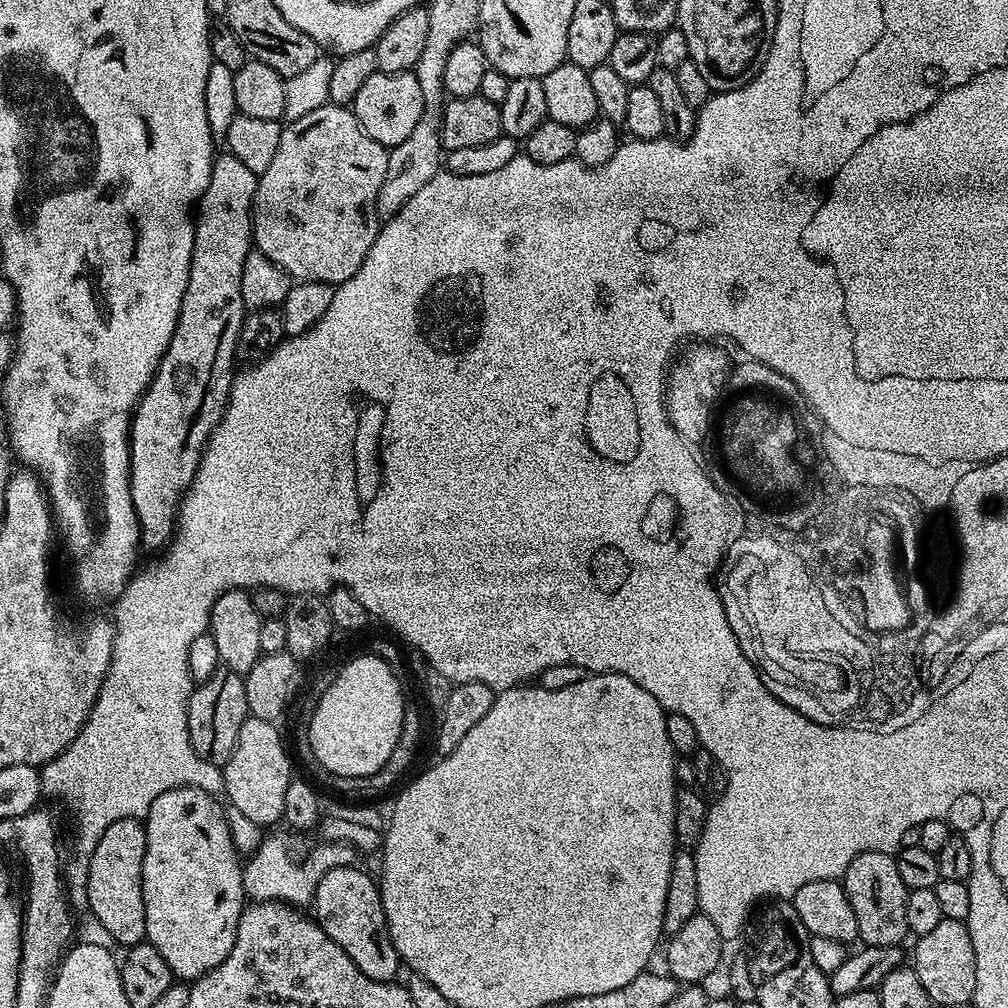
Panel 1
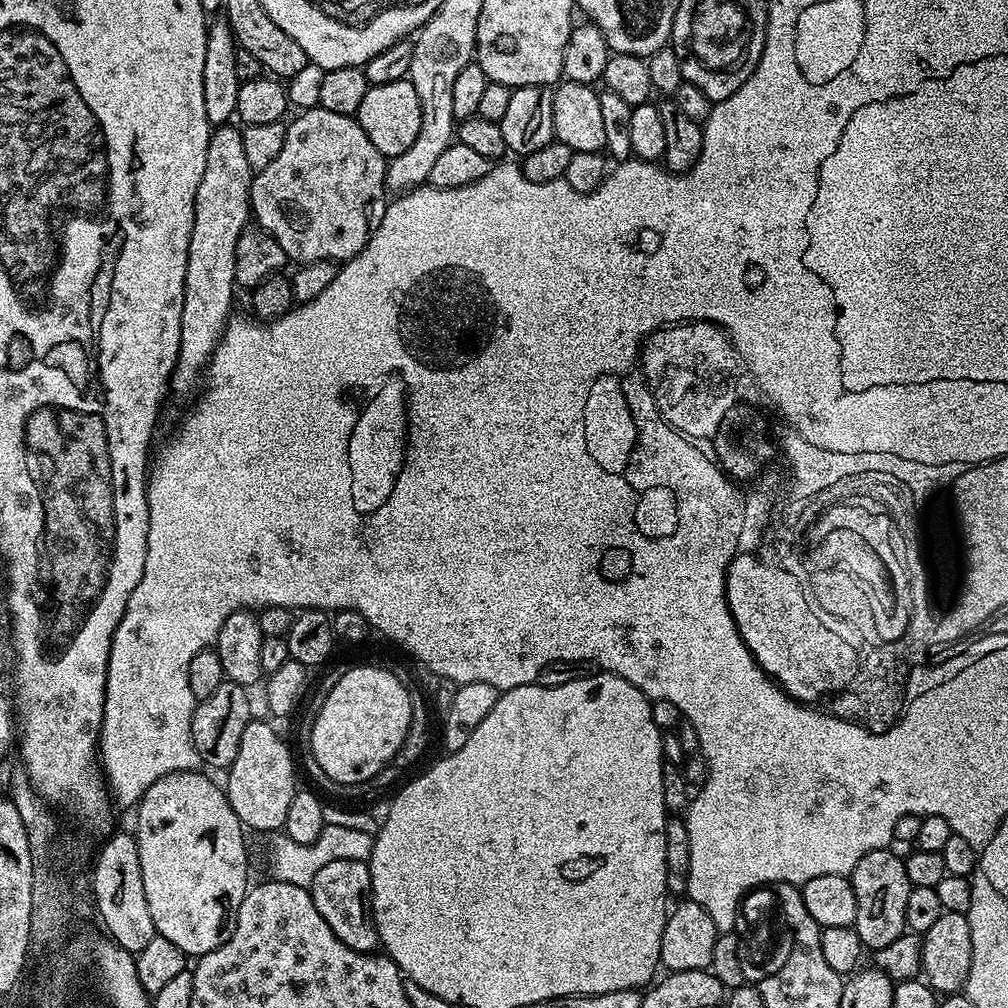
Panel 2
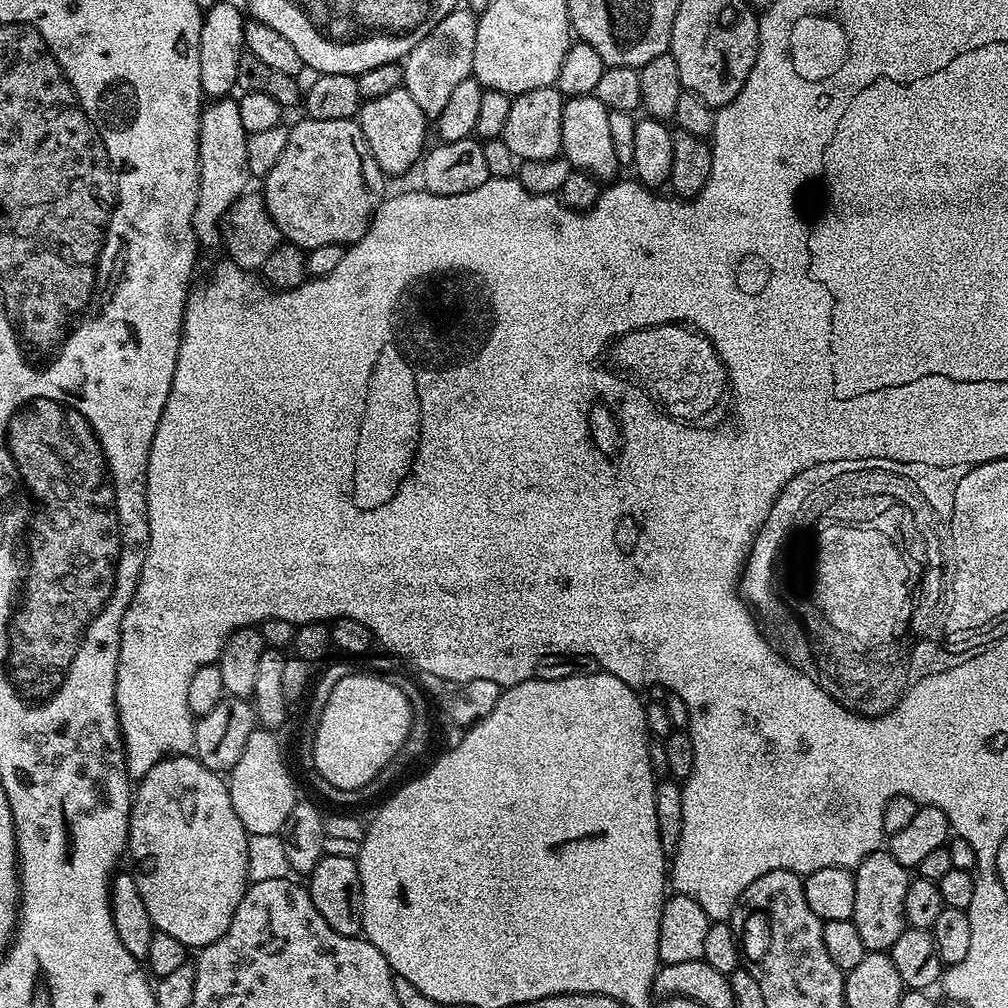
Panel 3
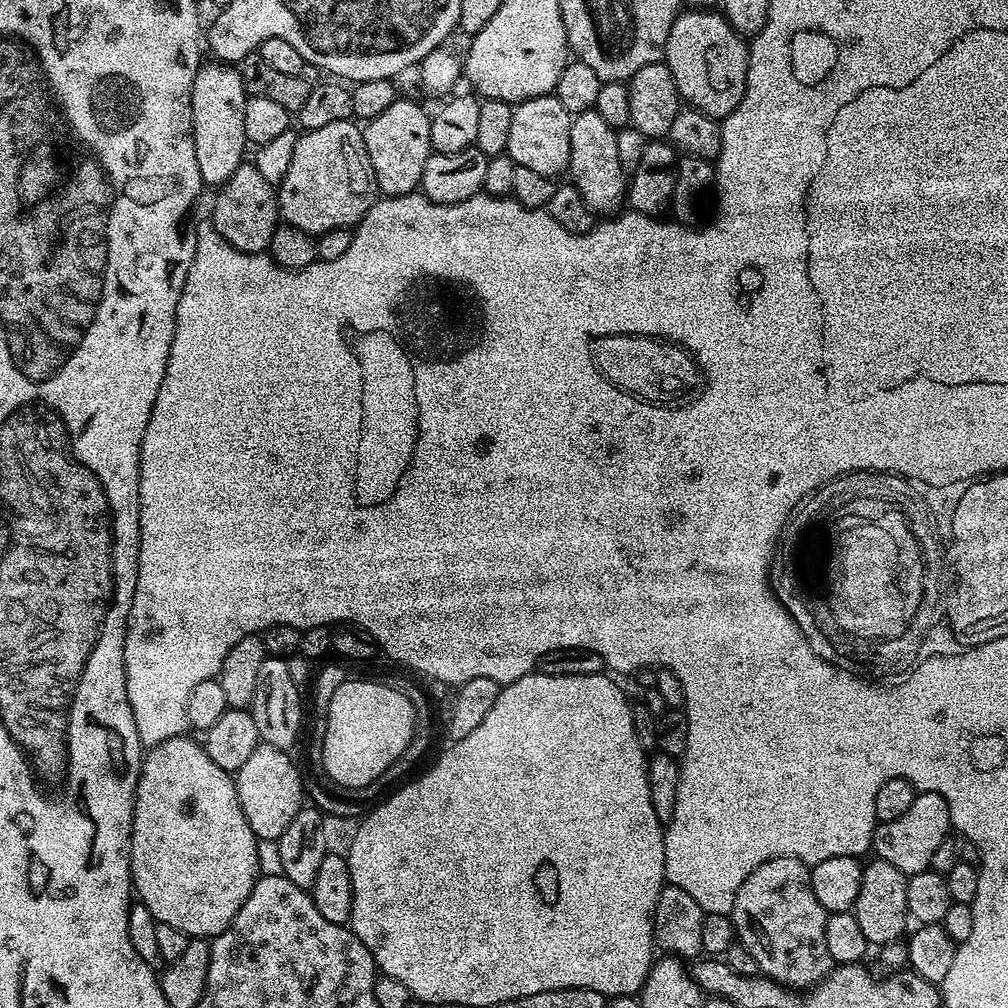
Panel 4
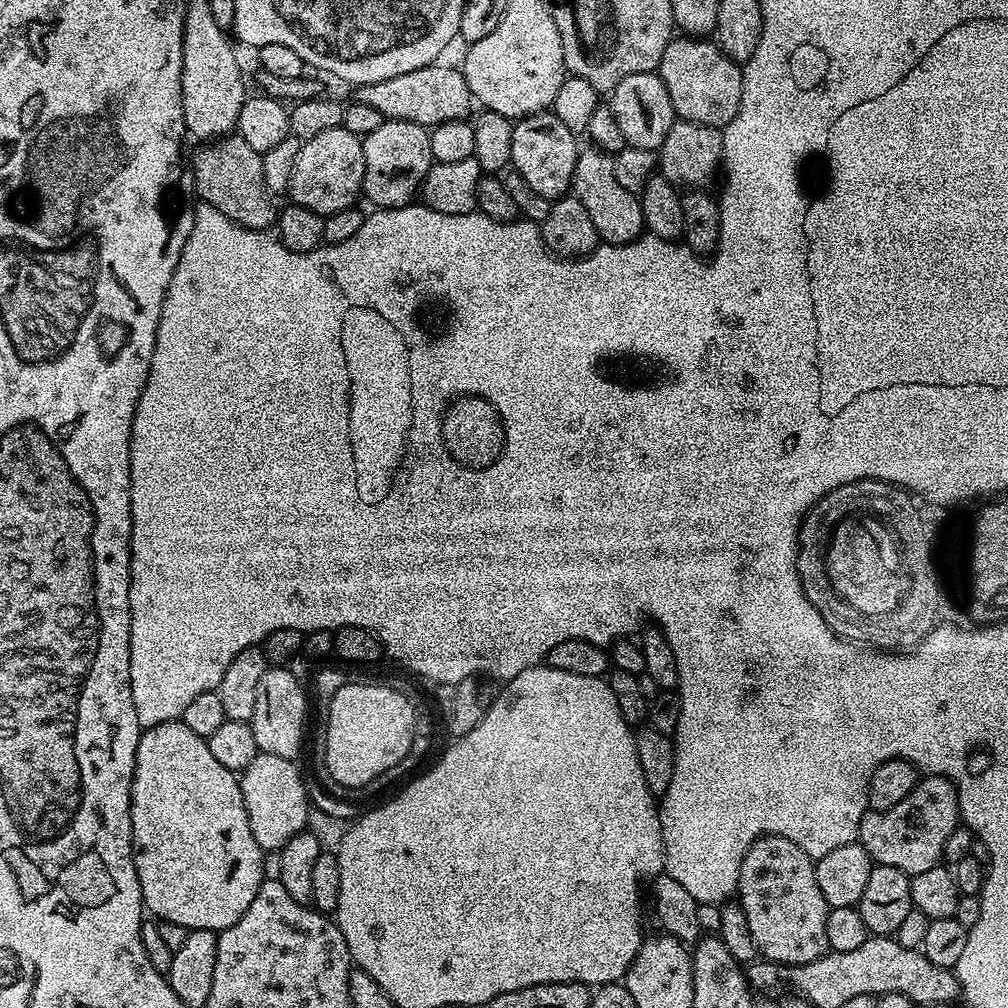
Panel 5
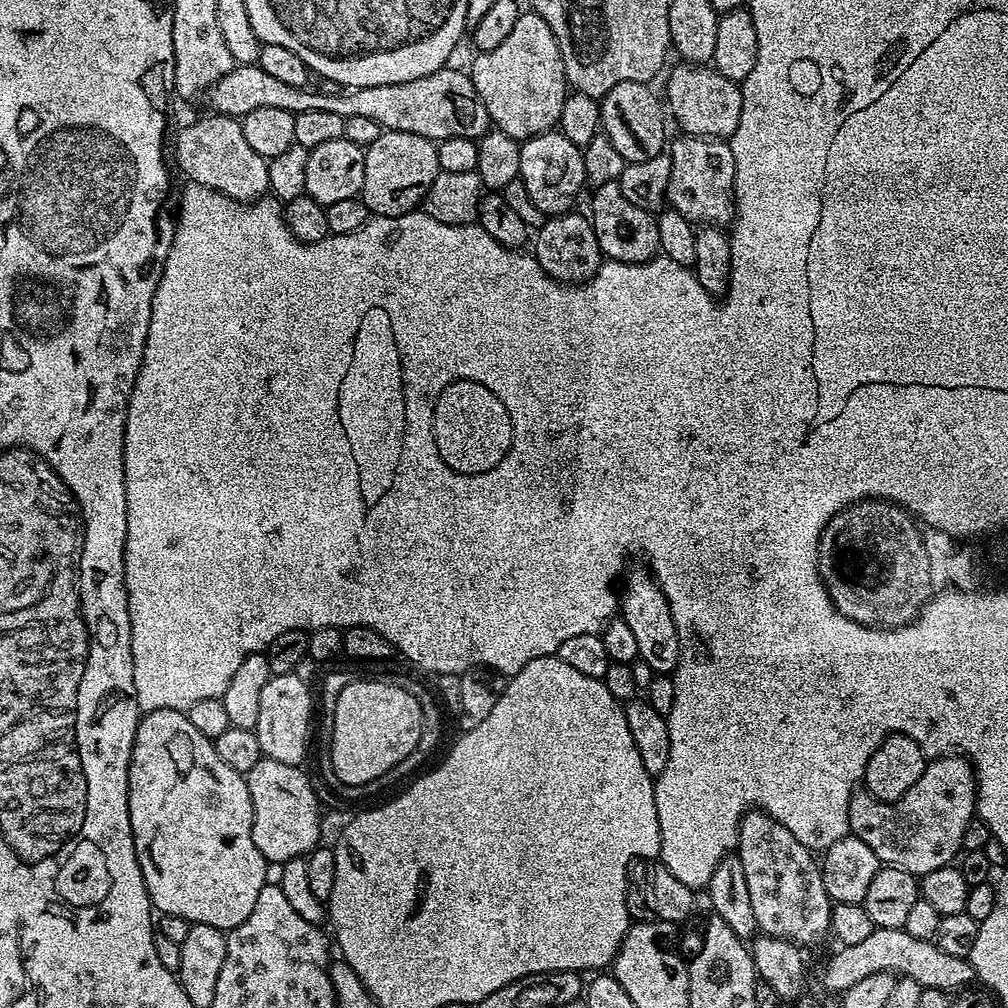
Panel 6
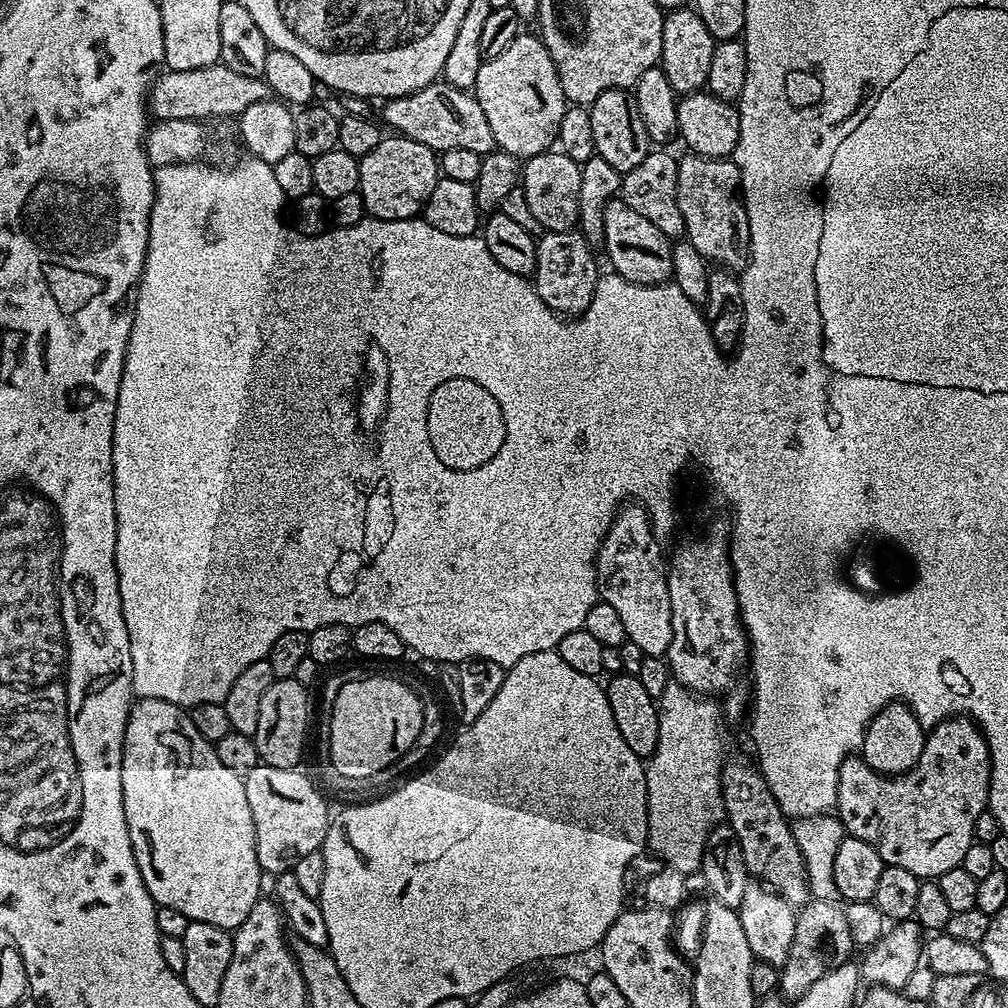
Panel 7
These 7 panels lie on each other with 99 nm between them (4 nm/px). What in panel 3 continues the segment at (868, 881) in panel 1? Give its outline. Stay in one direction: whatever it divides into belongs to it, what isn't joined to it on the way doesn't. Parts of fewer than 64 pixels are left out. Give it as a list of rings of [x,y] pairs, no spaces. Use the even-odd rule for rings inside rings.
[[[881,850],[872,852],[863,857],[860,865],[854,869],[856,881],[854,882],[854,914],[852,921],[858,926],[858,934],[862,937],[862,946],[866,946],[869,952],[888,952],[898,942],[898,938],[904,933],[906,921],[906,890],[910,879],[909,869],[903,868],[892,856],[891,851]]]

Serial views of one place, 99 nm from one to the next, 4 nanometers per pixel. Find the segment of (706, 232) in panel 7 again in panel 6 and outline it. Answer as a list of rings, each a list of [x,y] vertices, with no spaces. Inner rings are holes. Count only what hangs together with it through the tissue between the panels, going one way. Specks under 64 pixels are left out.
[[[677,135],[667,153],[670,158],[670,182],[667,203],[694,226],[727,229],[736,219],[734,194],[734,154],[728,140],[707,140],[701,136]]]

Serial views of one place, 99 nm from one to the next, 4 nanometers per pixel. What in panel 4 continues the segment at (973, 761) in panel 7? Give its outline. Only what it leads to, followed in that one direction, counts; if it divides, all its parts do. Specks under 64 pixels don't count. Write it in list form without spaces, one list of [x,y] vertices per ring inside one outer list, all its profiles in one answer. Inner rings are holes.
[[[919,793],[904,814],[893,821],[877,823],[876,833],[872,835],[872,848],[879,859],[890,862],[890,866],[898,866],[904,876],[929,871],[938,846],[942,846],[942,842],[949,839],[952,818],[946,798],[942,798],[942,794]]]

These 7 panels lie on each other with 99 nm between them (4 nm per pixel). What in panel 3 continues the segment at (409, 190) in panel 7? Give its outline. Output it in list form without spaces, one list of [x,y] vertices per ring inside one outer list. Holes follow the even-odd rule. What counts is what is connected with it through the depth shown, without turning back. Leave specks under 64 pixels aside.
[[[404,87],[398,90],[390,90],[390,94],[385,94],[383,98],[363,101],[360,106],[358,123],[385,177],[392,178],[392,176],[400,176],[403,172],[410,171],[412,167],[412,171],[417,167],[418,161],[421,159],[422,153],[426,148],[424,139],[427,138],[428,132],[430,136],[430,120],[429,117],[422,114],[418,102],[414,102],[414,98],[410,98],[410,94]]]

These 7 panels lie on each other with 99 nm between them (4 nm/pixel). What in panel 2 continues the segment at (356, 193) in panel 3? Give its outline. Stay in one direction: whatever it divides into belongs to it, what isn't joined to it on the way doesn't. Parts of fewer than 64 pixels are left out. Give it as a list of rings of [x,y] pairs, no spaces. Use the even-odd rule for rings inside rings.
[[[319,106],[297,116],[300,117],[286,127],[286,142],[282,142],[278,158],[266,170],[253,175],[248,199],[251,215],[282,246],[289,261],[309,264],[319,260],[353,260],[371,245],[372,232],[378,230],[378,222],[382,222],[382,214],[388,209],[390,196],[384,187],[388,160],[366,138],[366,130],[353,117]]]

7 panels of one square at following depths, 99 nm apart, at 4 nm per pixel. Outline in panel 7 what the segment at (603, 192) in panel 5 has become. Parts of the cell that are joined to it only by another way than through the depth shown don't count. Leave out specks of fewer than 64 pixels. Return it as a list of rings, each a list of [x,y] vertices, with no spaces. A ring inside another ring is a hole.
[[[619,198],[610,200],[604,211],[602,251],[612,263],[611,271],[635,284],[662,284],[672,280],[673,241],[652,225],[642,214],[630,210]]]

